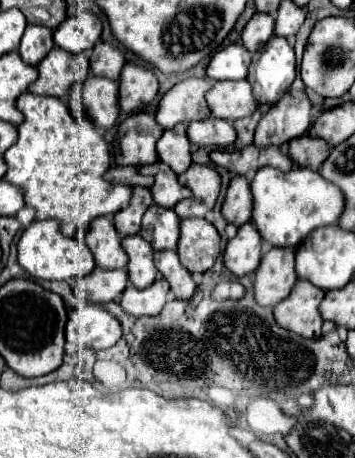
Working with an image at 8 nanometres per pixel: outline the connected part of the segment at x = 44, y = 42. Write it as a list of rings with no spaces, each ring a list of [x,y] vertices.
[[[26,25],[20,43],[20,55],[26,63],[38,65],[46,57],[46,53],[50,53],[52,47],[52,29],[44,25]]]

